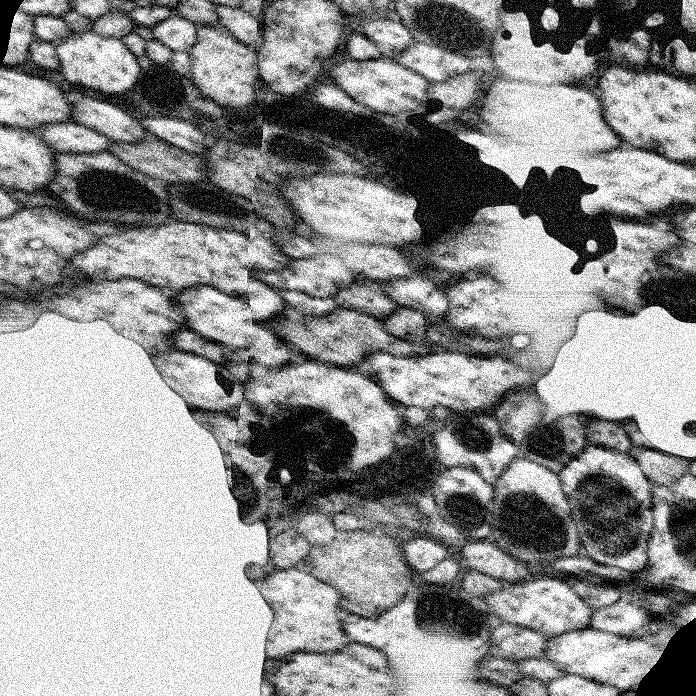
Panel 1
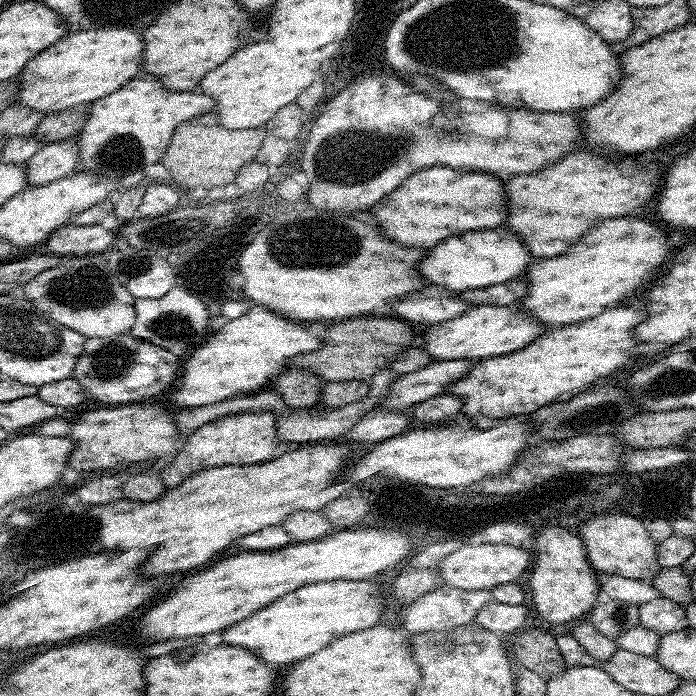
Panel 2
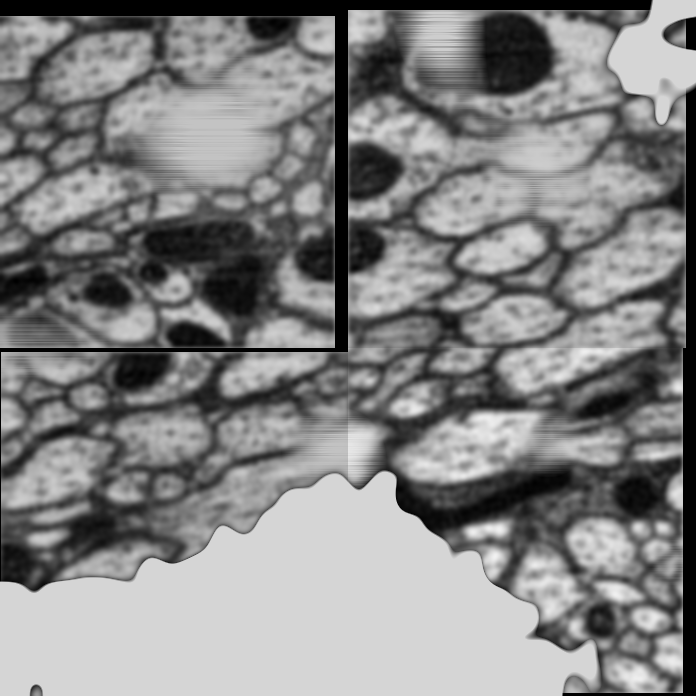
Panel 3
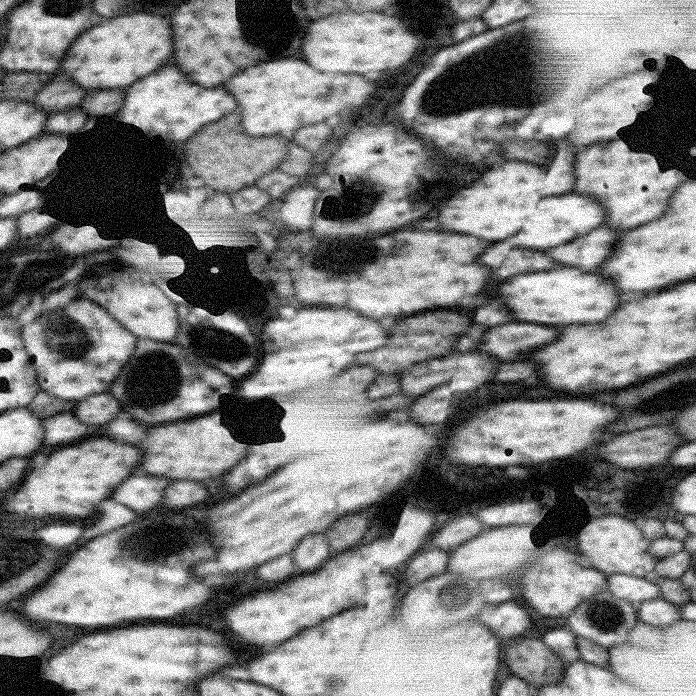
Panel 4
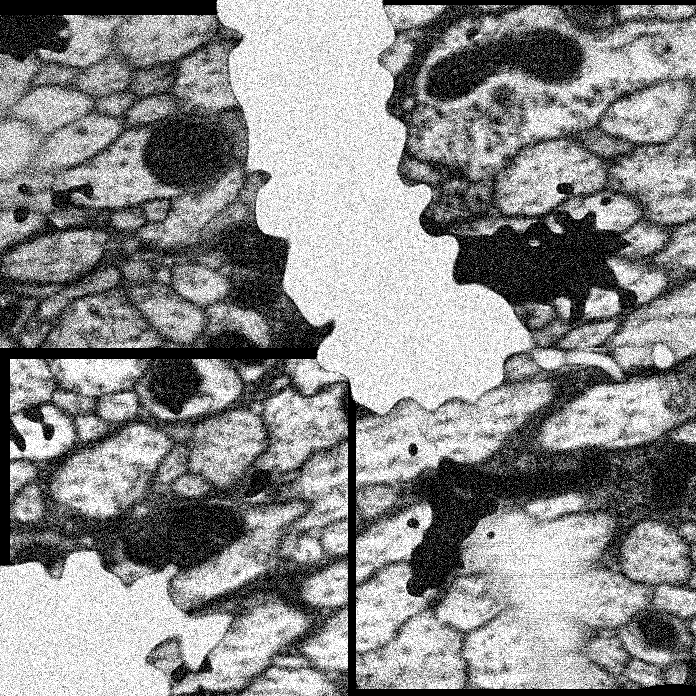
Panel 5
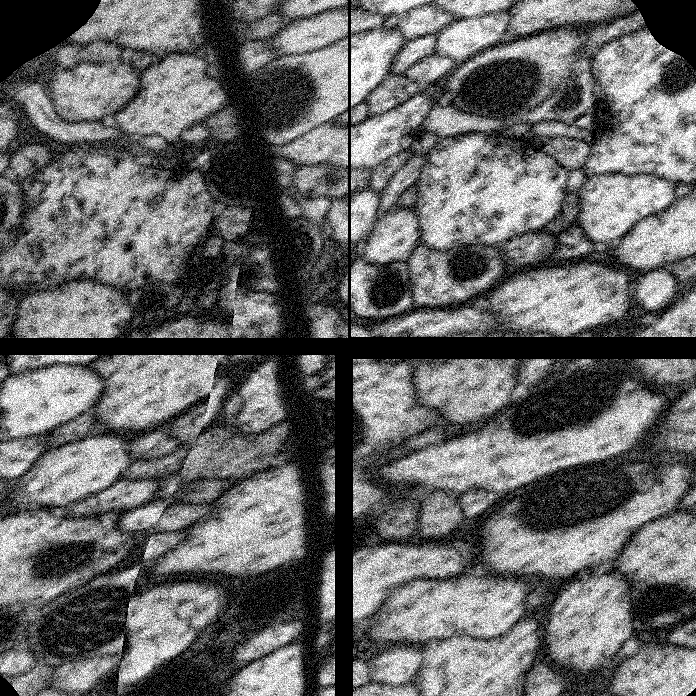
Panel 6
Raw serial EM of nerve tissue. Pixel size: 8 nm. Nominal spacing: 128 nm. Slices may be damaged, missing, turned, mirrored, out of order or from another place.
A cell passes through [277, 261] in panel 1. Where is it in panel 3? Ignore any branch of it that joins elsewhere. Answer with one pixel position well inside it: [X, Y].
[630, 335]

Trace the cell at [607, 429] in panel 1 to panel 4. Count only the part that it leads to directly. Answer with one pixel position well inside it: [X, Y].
[99, 411]

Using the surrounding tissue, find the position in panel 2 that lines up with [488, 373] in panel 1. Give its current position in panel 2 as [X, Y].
[189, 386]

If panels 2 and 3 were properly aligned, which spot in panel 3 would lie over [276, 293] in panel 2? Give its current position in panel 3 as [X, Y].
[292, 308]

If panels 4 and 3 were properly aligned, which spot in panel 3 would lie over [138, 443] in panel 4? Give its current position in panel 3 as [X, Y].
[132, 432]

